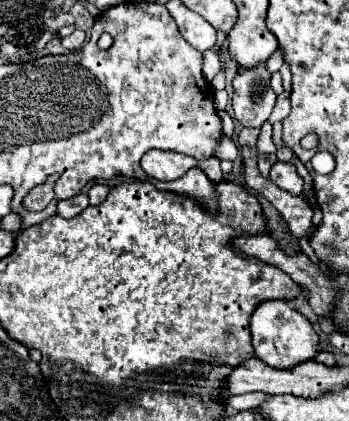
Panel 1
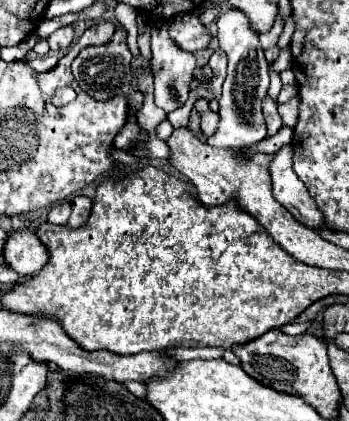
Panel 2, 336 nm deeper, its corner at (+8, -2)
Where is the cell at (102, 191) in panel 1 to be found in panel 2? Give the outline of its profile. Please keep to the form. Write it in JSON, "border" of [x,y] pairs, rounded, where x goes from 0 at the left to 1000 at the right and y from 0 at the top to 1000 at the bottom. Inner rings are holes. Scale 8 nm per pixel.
{"border":[[[212,466],[201,475],[206,485],[206,508],[189,527],[195,542],[229,542],[235,532],[246,532],[252,513],[258,513],[258,499],[264,499],[264,475],[246,470],[246,466]]]}

